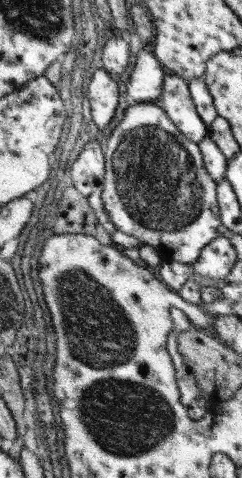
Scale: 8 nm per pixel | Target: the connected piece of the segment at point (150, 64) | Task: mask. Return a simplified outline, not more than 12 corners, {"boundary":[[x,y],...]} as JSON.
{"boundary":[[142,49],[127,82],[132,103],[161,104],[169,71]]}

